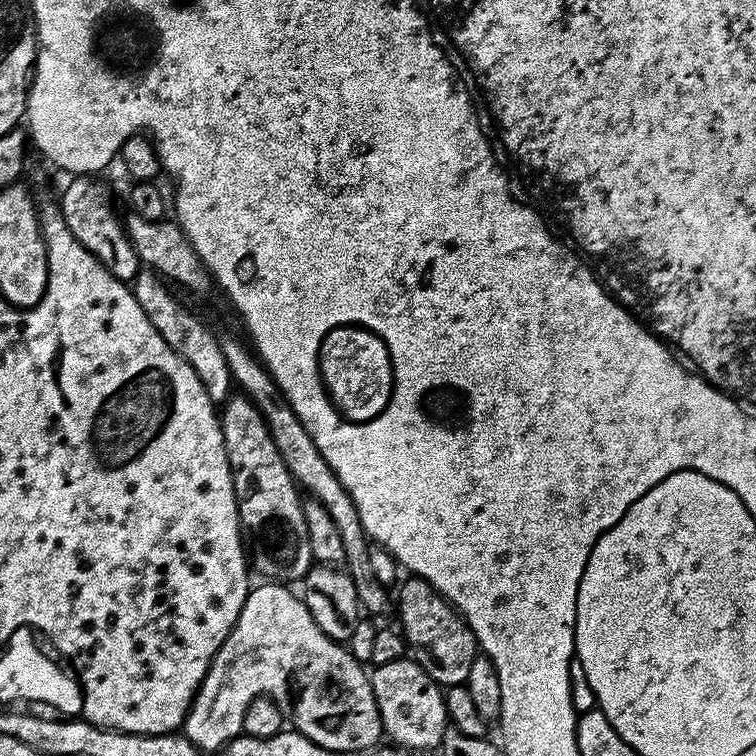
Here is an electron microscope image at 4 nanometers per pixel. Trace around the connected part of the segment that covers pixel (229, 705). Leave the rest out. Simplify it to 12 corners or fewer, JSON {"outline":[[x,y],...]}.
{"outline":[[280,582],[249,591],[184,720],[201,753],[246,706],[333,754],[384,736],[369,673]]}

